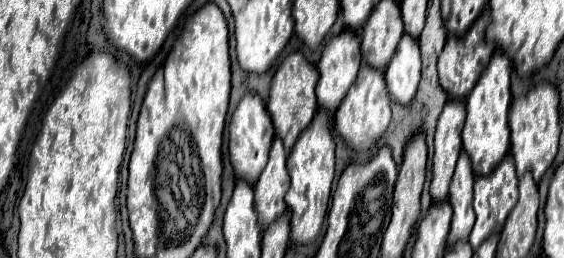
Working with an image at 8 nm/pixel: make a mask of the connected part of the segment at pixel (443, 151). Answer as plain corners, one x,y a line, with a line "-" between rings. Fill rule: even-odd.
449,99
439,115
437,131
435,131
435,155
433,155
433,171
431,171
433,201
447,199
449,183
461,151
463,119
465,119
465,101

